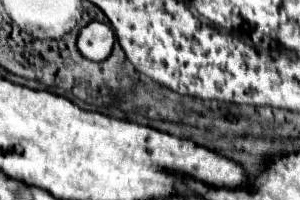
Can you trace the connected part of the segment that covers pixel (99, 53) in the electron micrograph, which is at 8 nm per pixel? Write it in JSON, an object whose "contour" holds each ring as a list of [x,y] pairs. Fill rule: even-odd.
{"contour":[[[90,22],[78,36],[80,52],[94,62],[102,62],[110,56],[114,46],[114,32],[102,22]]]}

